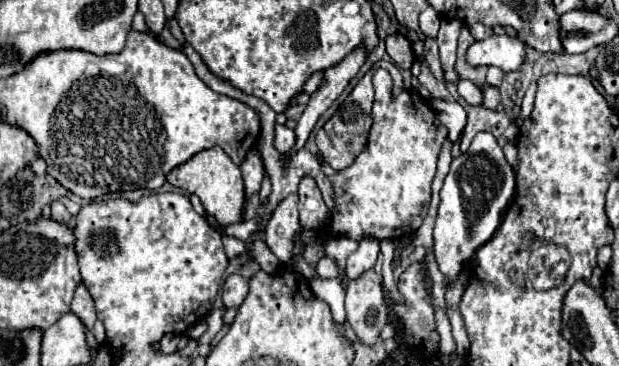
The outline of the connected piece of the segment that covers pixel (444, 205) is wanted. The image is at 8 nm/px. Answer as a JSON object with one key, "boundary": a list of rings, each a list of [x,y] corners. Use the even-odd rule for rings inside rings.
{"boundary":[[[481,132],[473,138],[469,150],[451,162],[451,170],[441,188],[439,216],[435,220],[435,260],[443,274],[443,284],[449,288],[459,278],[465,262],[475,256],[477,248],[491,240],[501,224],[501,214],[507,210],[515,194],[515,176],[507,164],[501,146],[491,132]]]}

